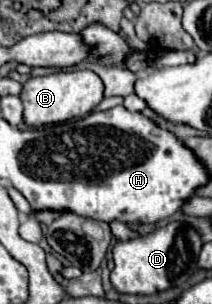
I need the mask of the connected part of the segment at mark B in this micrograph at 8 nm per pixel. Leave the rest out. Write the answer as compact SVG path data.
M60 71L46 77L30 77L22 85L20 99L24 103L24 123L28 127L42 127L50 123L62 123L74 117L86 117L104 97L102 81L90 71Z

